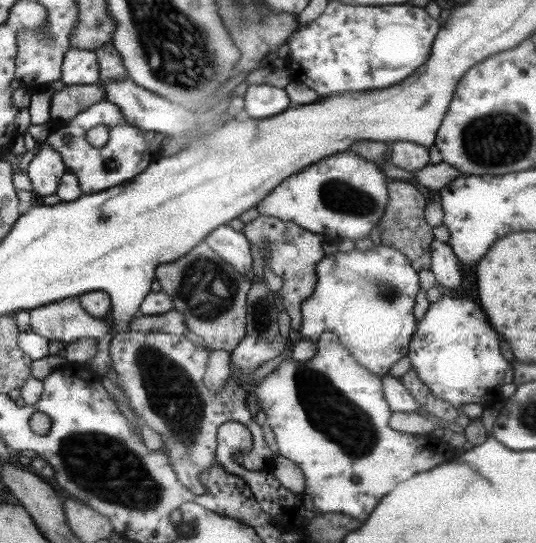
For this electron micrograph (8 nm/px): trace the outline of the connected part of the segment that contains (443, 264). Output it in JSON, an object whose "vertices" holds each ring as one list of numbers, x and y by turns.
{"vertices":[[432,241,430,271,434,273,439,285,455,290,462,283,462,274,458,268,459,258,448,243]]}

